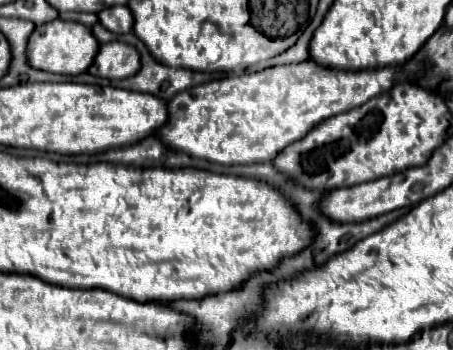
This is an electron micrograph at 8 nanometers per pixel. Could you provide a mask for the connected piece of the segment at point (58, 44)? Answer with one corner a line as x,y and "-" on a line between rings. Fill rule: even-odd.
55,19
43,25
35,25
27,41
27,65
39,71
57,73
57,75
79,75
89,69
97,49
99,49
99,43
91,35
89,27
75,21

